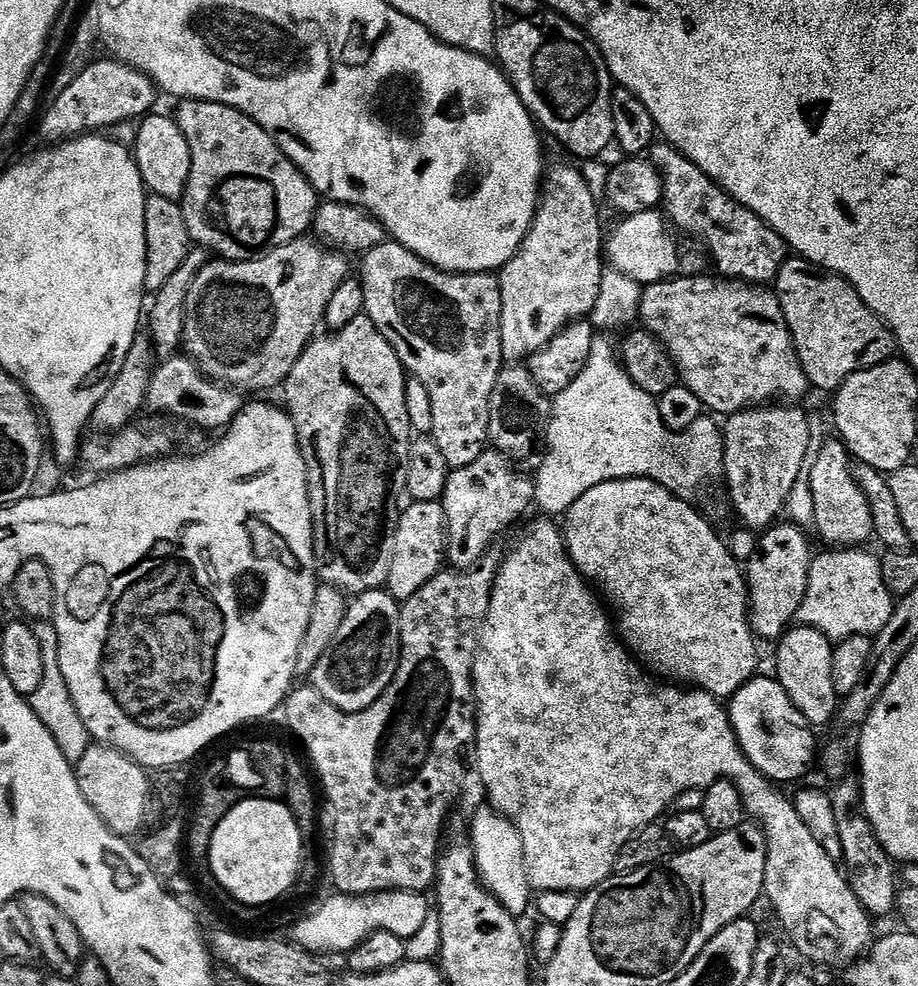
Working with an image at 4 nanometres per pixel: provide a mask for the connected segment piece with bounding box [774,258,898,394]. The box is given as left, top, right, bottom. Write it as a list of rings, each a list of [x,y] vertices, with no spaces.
[[[789,258],[784,261],[776,276],[774,291],[782,306],[782,314],[786,318],[796,353],[802,362],[802,370],[813,389],[821,388],[828,394],[835,393],[836,389],[844,385],[846,378],[862,370],[870,370],[897,355],[896,335],[892,329],[870,311],[866,302],[862,302],[852,283],[837,276],[835,272],[828,272],[803,258]]]

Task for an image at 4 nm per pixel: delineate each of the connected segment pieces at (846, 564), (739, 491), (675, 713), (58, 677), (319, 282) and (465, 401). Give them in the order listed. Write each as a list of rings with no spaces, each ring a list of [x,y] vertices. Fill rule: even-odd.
[[[864,548],[824,551],[828,552],[817,553],[812,559],[810,574],[807,578],[806,598],[803,599],[802,606],[799,607],[796,615],[797,623],[803,627],[818,629],[833,642],[856,636],[875,637],[890,620],[896,601],[882,576],[881,559],[866,552],[868,550]]]
[[[761,406],[749,408],[747,412],[735,412],[733,416],[727,417],[722,431],[726,492],[732,495],[732,504],[741,522],[753,528],[756,534],[763,533],[781,519],[786,498],[790,498],[790,490],[794,490],[794,482],[798,482],[798,470],[802,470],[802,462],[809,459],[812,428],[800,406]]]
[[[552,518],[540,519],[544,520],[534,521],[529,526],[528,533],[517,542],[516,549],[499,565],[496,581],[492,587],[490,610],[484,623],[484,631],[480,633],[480,648],[476,652],[476,661],[472,671],[472,683],[476,686],[477,703],[474,760],[480,763],[478,771],[484,783],[487,803],[501,816],[507,818],[516,827],[522,838],[528,885],[531,886],[533,893],[576,892],[575,894],[583,894],[591,888],[597,888],[602,881],[607,880],[616,872],[616,859],[622,846],[626,846],[626,842],[630,842],[630,838],[634,838],[637,832],[641,832],[650,824],[657,823],[675,805],[679,796],[686,794],[686,790],[706,789],[714,782],[728,780],[734,786],[738,786],[738,794],[742,794],[745,813],[759,824],[760,829],[764,832],[768,847],[764,896],[774,916],[776,912],[777,918],[780,919],[785,934],[796,943],[797,950],[806,959],[813,960],[816,964],[825,964],[828,968],[844,970],[848,965],[856,963],[874,943],[874,935],[872,936],[874,920],[860,905],[854,890],[850,890],[848,877],[844,875],[841,865],[832,860],[830,854],[822,850],[822,846],[818,846],[818,841],[811,836],[810,829],[802,823],[802,818],[798,818],[795,803],[789,797],[787,800],[780,793],[783,791],[773,781],[767,780],[746,758],[736,737],[729,709],[725,705],[723,708],[720,705],[723,703],[717,697],[711,696],[708,692],[689,690],[687,687],[677,686],[672,682],[661,682],[655,675],[649,674],[641,667],[636,657],[618,639],[605,605],[598,599],[597,593],[590,587],[584,575],[574,566],[564,541],[561,525]]]
[[[47,620],[35,621],[32,629],[34,638],[38,638],[38,646],[42,646],[43,668],[42,683],[30,698],[32,709],[38,718],[42,718],[42,726],[50,730],[50,738],[58,742],[58,750],[62,750],[68,760],[78,761],[94,741],[86,730],[86,722],[82,722],[82,714],[78,714],[78,706],[74,706],[74,698],[70,698],[70,686],[66,686],[66,678],[62,678],[62,665],[58,659],[58,630],[55,623]]]
[[[301,238],[290,242],[286,246],[278,246],[278,250],[274,250],[265,256],[259,256],[257,260],[238,260],[233,262],[219,258],[213,259],[196,276],[190,288],[190,294],[186,298],[183,351],[189,360],[193,360],[204,371],[205,376],[209,380],[215,380],[221,386],[243,390],[245,393],[264,392],[267,388],[279,389],[290,372],[294,370],[294,364],[298,362],[298,358],[308,349],[309,344],[312,343],[317,335],[316,327],[325,323],[328,307],[330,306],[330,298],[334,298],[334,290],[338,290],[338,286],[342,286],[342,282],[349,279],[348,260],[349,257],[345,253],[325,248],[323,244],[312,238]]]
[[[388,238],[363,253],[358,279],[364,291],[363,315],[378,326],[411,379],[422,382],[430,393],[434,422],[430,439],[442,450],[449,469],[470,466],[486,451],[490,441],[490,402],[500,372],[506,366],[502,350],[502,290],[499,275],[490,272],[441,272],[418,258],[406,246]]]

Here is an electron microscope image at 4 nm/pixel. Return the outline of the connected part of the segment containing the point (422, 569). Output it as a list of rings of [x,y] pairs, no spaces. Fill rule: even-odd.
[[[412,502],[401,511],[398,530],[394,538],[394,562],[390,562],[390,578],[386,591],[398,602],[414,598],[430,578],[441,572],[446,560],[446,537],[448,523],[444,517],[443,503]],[[441,563],[441,564],[440,564]]]

